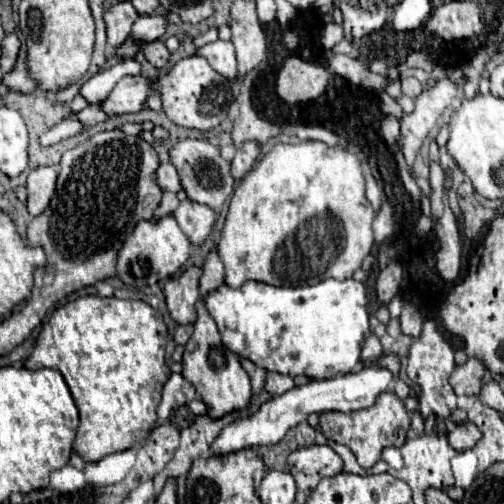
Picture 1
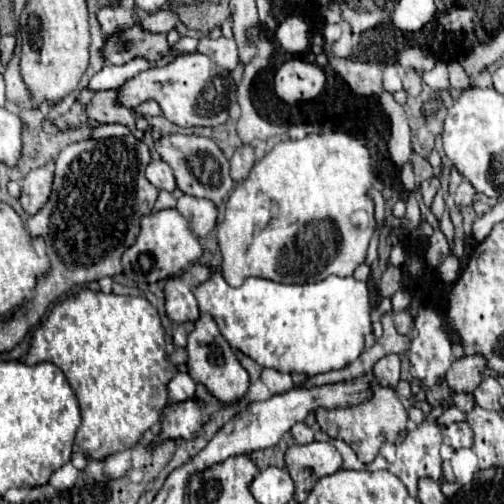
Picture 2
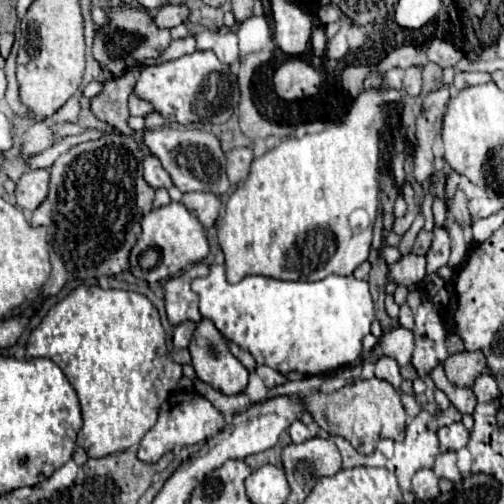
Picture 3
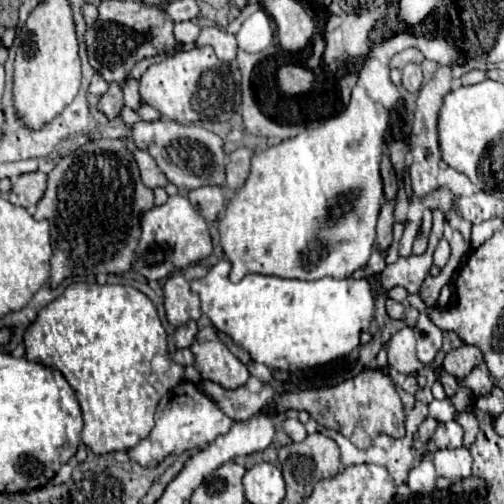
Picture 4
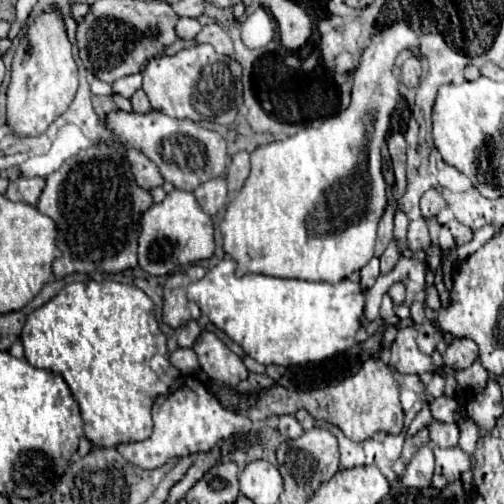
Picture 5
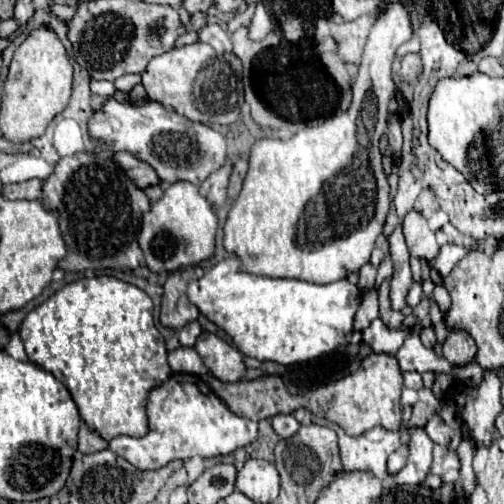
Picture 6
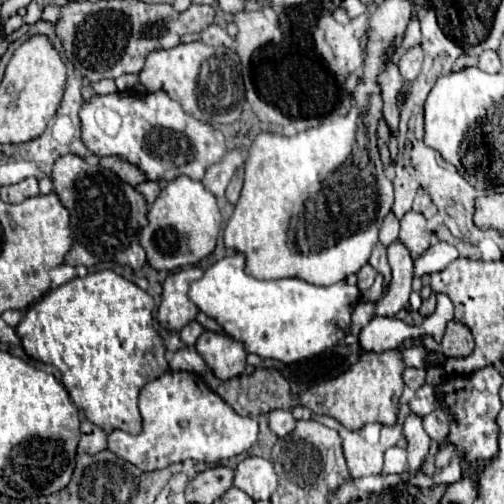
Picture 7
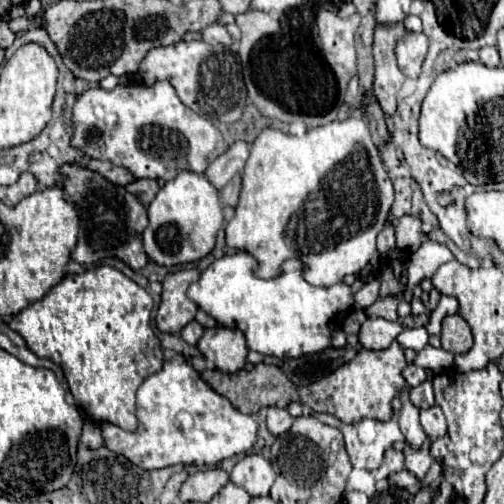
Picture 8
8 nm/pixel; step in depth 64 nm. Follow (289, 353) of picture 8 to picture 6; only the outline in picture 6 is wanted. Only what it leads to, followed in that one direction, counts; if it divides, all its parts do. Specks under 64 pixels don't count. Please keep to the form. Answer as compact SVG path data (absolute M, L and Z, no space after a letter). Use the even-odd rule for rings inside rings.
M228 256L188 286L188 298L234 340L244 356L290 366L320 358L348 344L362 292L348 280L310 284L304 280L274 280L246 274L240 272L240 258Z

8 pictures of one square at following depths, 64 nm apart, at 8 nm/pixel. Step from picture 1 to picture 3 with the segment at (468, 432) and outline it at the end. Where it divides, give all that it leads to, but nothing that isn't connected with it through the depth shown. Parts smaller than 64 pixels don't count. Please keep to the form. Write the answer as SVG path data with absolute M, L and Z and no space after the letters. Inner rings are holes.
M452 422L450 426L442 426L436 430L438 434L438 442L440 446L448 448L448 450L460 450L468 444L468 430L462 426L462 422Z

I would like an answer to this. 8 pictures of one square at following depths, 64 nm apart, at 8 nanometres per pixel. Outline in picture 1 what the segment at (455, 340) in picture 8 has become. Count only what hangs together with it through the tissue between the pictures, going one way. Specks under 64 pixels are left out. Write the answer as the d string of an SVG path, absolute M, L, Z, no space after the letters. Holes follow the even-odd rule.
M468 358L464 364L456 366L450 376L450 386L458 396L478 396L482 390L484 364L478 358Z

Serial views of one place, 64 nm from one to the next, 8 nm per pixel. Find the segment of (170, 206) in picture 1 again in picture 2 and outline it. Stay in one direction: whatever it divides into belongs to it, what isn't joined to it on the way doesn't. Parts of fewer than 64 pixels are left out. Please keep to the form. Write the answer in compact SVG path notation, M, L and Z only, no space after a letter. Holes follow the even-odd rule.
M160 190L160 194L158 194L158 200L156 200L156 204L154 204L154 210L158 212L158 210L164 210L164 208L174 208L176 206L176 200L174 200L174 196L170 194L170 192L164 192L164 190Z

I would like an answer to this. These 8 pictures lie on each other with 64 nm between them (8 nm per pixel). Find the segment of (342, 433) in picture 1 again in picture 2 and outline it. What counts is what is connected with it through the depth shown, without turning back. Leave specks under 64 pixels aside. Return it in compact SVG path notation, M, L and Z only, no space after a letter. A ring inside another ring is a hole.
M388 386L376 388L368 404L356 404L356 408L316 408L314 414L320 428L330 438L342 438L346 444L350 444L362 462L372 462L382 442L400 444L406 438L406 422L408 422L406 408L400 402L398 394Z

